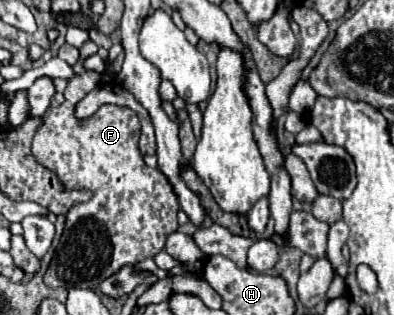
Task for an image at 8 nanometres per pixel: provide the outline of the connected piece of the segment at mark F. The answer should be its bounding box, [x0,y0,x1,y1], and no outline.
[32,40,180,290]

